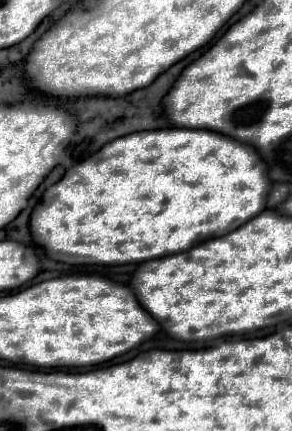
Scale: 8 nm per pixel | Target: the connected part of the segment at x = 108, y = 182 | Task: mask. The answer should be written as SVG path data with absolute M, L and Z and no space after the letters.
M164 128L164 130L136 132L136 134L128 134L128 136L122 136L122 138L116 138L112 142L108 142L96 154L92 154L86 160L68 168L64 178L58 184L52 184L50 188L46 188L46 192L42 194L42 200L34 206L34 210L30 214L30 234L32 234L32 242L36 246L40 246L48 258L52 258L56 262L64 262L64 264L72 264L72 266L140 264L140 262L146 262L146 260L152 260L152 258L162 258L162 256L168 256L168 254L184 252L184 250L192 248L194 244L198 244L202 240L208 240L208 236L214 238L214 236L222 236L226 232L232 232L232 230L240 228L244 222L248 222L250 218L254 218L256 214L260 214L266 208L268 190L270 190L270 180L268 180L268 174L266 174L266 162L248 144L242 144L238 140L232 140L232 138L224 136L224 134L208 132L208 130Z

